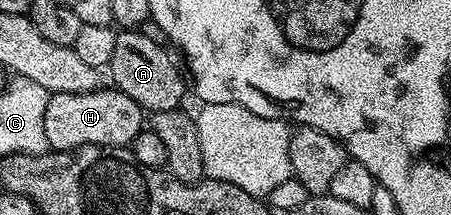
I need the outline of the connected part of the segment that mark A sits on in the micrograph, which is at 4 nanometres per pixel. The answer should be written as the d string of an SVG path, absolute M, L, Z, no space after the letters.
M125 29L117 32L116 37L117 43L114 44L114 55L110 64L111 84L130 95L130 99L134 99L134 103L138 103L149 114L181 108L185 104L186 77L178 61L176 66L175 59L154 38L147 37L144 31Z

